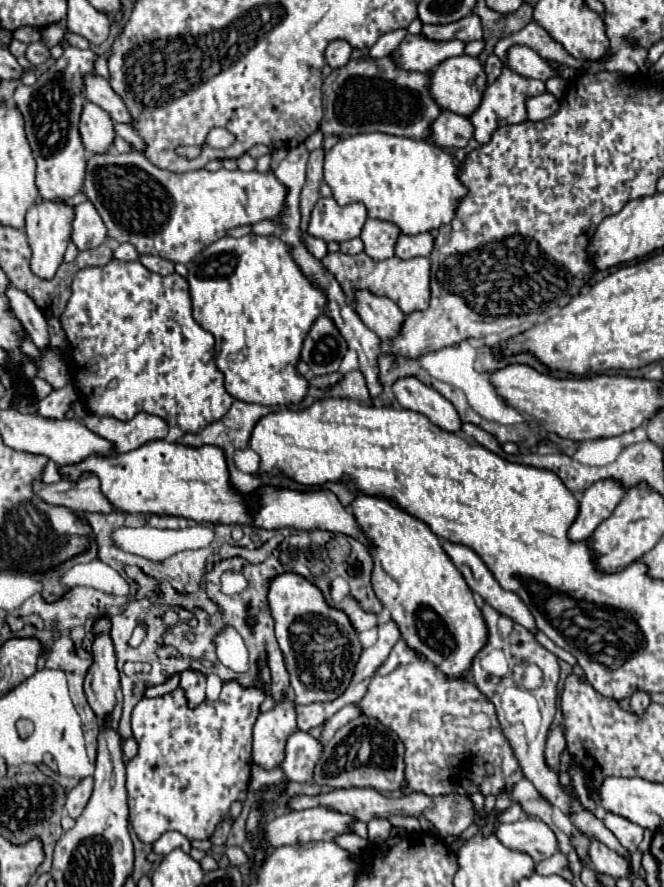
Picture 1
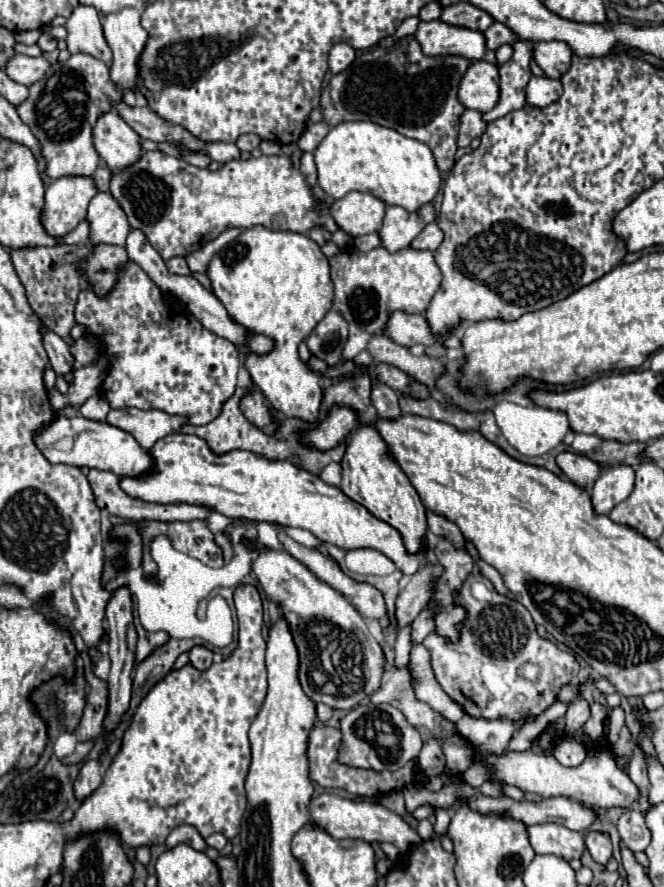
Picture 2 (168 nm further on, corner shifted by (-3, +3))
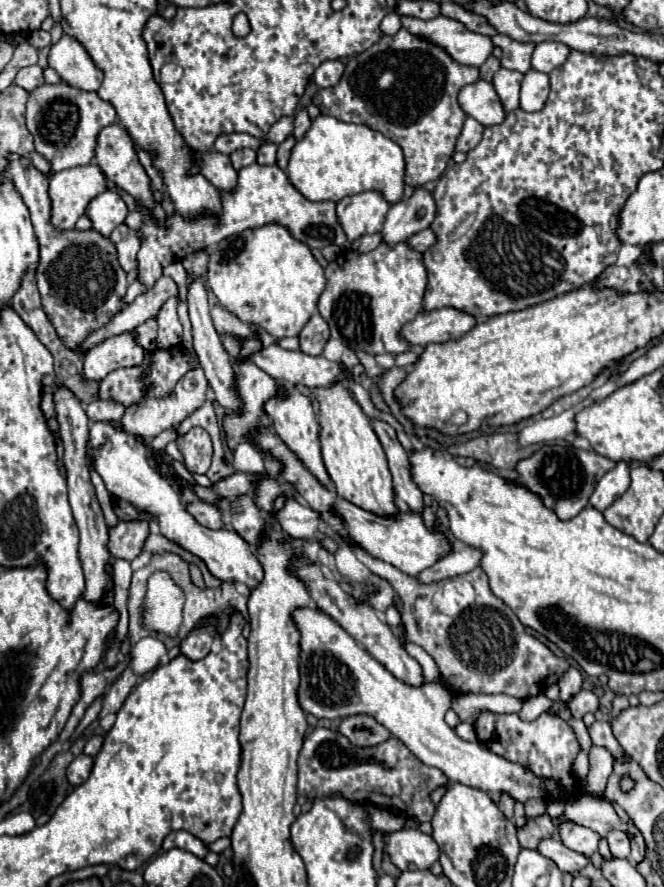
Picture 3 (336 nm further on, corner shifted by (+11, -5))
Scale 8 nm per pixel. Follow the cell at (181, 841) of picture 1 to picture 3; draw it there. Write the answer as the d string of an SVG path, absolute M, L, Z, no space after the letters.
M172 831L164 843L162 843L162 849L168 851L168 849L174 849L174 847L180 847L180 849L186 849L190 853L194 853L196 857L206 857L208 853L208 845L202 843L198 837L194 837L192 833L188 831Z

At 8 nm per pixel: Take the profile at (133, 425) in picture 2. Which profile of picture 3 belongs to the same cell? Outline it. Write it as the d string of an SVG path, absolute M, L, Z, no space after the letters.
M200 367L190 369L178 383L176 389L172 389L172 393L168 397L144 397L144 401L130 405L124 413L124 417L114 423L114 425L122 425L124 431L132 433L134 437L140 437L142 441L150 441L152 437L156 437L160 431L170 429L180 425L180 421L184 421L192 411L196 411L200 405L204 405L206 401L206 389L208 389L208 381L204 377L204 371Z

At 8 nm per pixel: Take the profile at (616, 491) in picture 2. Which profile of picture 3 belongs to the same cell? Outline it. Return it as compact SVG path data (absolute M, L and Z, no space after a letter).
M618 461L596 485L596 491L590 497L590 505L598 511L606 511L620 495L626 493L630 485L630 463Z

